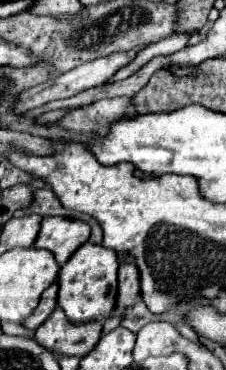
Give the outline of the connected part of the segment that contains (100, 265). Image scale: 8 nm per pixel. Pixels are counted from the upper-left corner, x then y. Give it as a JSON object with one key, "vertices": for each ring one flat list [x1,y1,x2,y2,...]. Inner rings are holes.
{"vertices":[[84,243,70,259,62,265,58,275,58,307,66,313,66,317,80,325,86,321,102,321,110,317,116,309,118,297,118,255,116,251,104,245]]}

